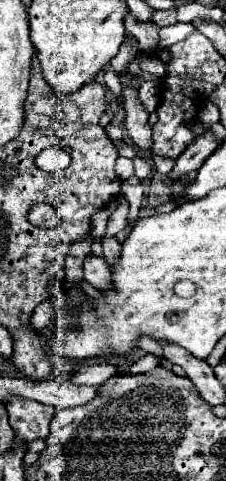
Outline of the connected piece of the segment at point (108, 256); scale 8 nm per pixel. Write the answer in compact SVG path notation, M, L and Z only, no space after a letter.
M103 237L103 257L107 263L115 263L115 259L119 259L121 253L121 243L117 241L117 237Z

